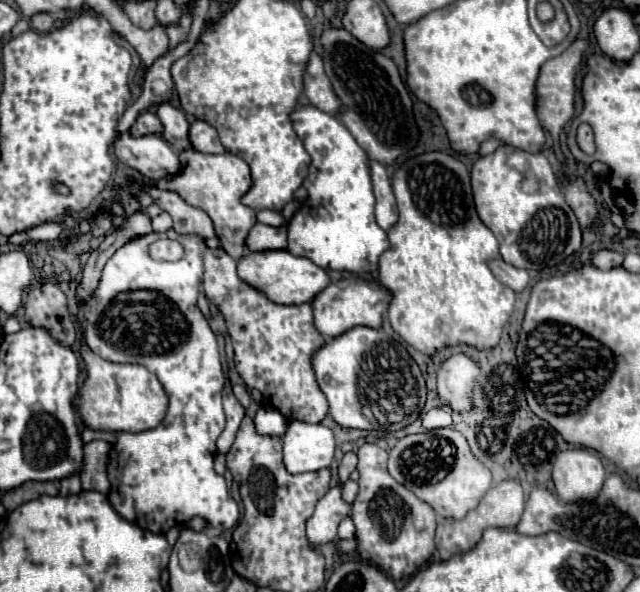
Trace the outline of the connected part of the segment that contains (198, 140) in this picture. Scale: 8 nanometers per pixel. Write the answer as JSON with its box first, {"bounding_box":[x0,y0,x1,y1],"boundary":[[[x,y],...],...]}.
{"bounding_box":[190,121,226,153],"boundary":[[[192,121],[190,123],[190,143],[196,151],[202,151],[202,153],[222,153],[226,151],[218,139],[218,133],[212,125],[204,123],[204,121]]]}

